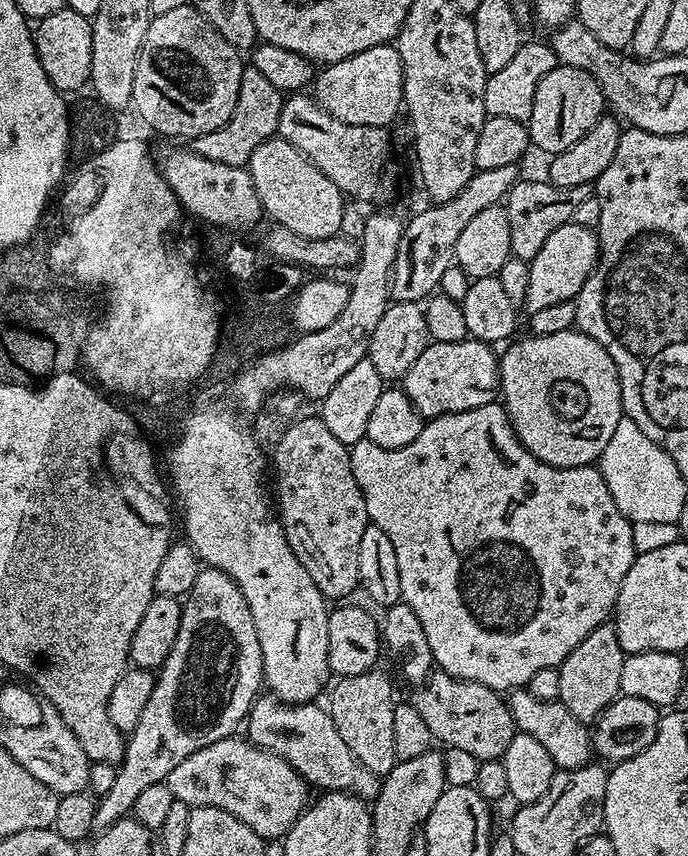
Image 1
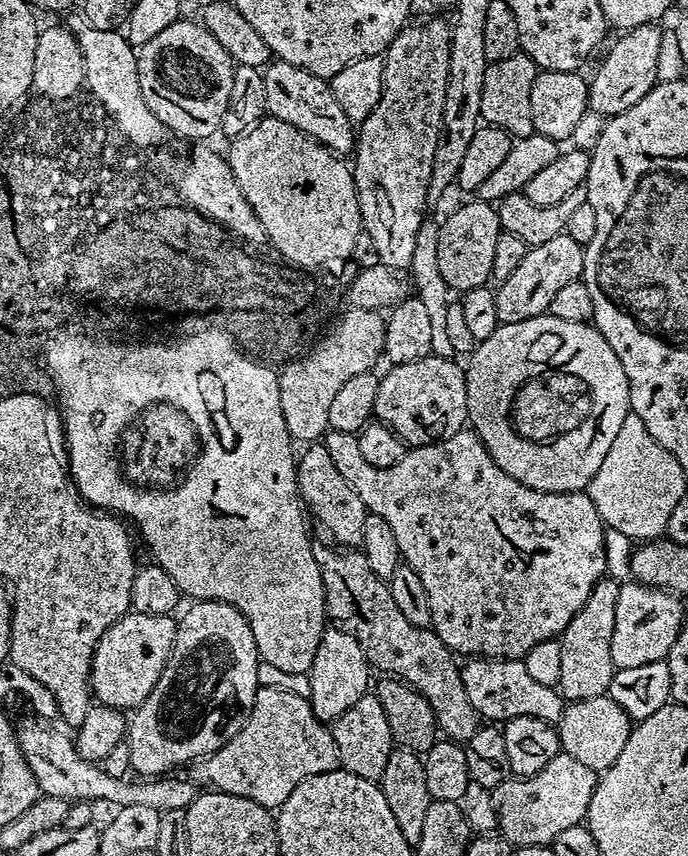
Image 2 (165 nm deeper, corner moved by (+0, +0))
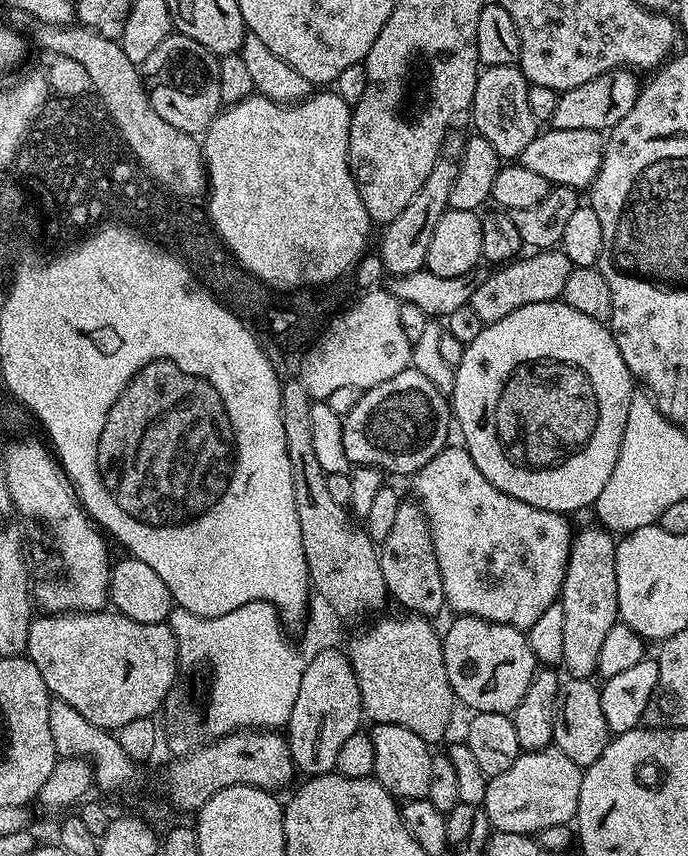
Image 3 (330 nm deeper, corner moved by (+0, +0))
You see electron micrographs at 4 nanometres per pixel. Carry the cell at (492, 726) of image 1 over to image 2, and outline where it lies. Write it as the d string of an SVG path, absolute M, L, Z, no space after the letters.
M313 543L314 558L322 574L324 611L329 621L350 629L362 646L369 665L388 678L404 681L420 694L434 710L436 727L449 740L466 742L481 727L482 717L474 710L460 677L462 668L446 642L431 627L414 626L398 610L388 581L378 578L366 562L363 551L341 550L331 543Z

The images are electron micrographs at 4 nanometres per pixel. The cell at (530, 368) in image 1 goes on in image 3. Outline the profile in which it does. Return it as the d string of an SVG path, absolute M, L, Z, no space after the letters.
M547 300L530 306L522 306L506 318L484 327L474 338L474 342L464 345L464 353L459 365L455 367L456 378L450 384L450 412L454 417L454 424L460 427L464 435L463 447L468 449L470 458L478 470L498 490L526 502L530 506L538 506L542 510L550 510L561 514L573 514L579 508L595 505L598 494L602 494L602 486L610 478L614 470L614 462L618 458L618 450L622 446L622 434L628 417L628 403L634 395L634 377L626 366L622 354L616 345L616 338L601 321L590 318L586 314L578 314L569 304Z

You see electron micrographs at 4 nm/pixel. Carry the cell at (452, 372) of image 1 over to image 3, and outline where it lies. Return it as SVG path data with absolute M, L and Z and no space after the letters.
M406 367L394 378L386 378L375 384L361 395L360 401L342 417L342 450L346 454L349 465L379 468L388 472L409 472L415 474L426 462L433 460L449 443L448 424L450 428L449 399L434 386L426 374L414 367Z

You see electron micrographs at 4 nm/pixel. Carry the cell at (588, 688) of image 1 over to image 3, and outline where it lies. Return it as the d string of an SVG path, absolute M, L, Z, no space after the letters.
M603 526L584 528L572 537L572 549L564 571L558 603L562 606L562 654L567 675L588 678L595 673L598 654L606 634L618 622L618 582L616 581L617 537Z

